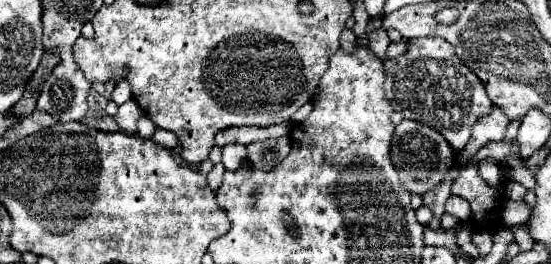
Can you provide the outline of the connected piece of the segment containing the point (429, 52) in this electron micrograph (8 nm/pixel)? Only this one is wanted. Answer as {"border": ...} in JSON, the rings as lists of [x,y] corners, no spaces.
{"border":[[[411,38],[407,50],[397,58],[387,60],[383,66],[387,76],[385,96],[391,106],[405,118],[439,130],[455,150],[461,150],[467,144],[473,122],[493,106],[479,78],[463,66],[455,48],[443,38]]]}

